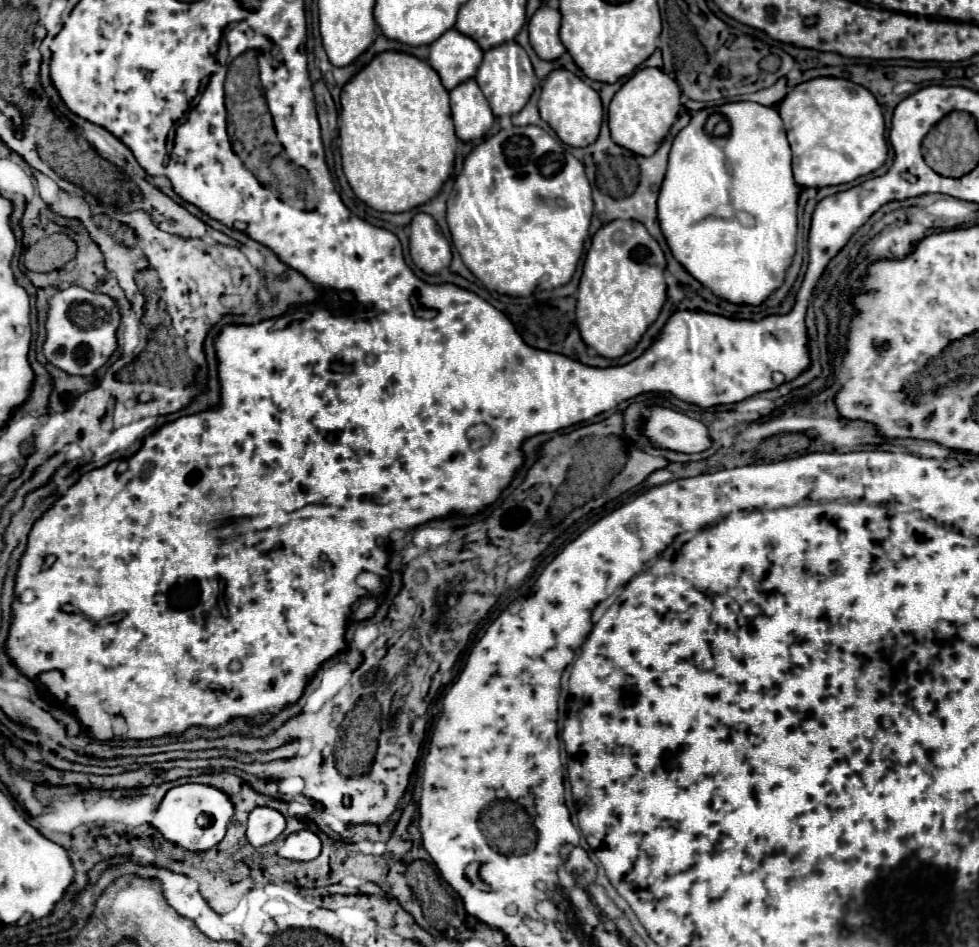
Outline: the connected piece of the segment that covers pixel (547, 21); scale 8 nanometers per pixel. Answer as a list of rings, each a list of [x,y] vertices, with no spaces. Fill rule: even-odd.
[[[542,5],[530,19],[528,23],[530,45],[540,59],[554,61],[568,52],[558,37],[558,29],[560,29],[560,11],[550,5]]]

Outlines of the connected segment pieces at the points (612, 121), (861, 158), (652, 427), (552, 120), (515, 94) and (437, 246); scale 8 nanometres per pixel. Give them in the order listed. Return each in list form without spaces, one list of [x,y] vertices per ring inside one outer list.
[[[640,69],[614,95],[608,107],[608,125],[616,145],[636,155],[650,157],[656,153],[662,139],[668,135],[678,113],[680,113],[680,89],[676,81],[670,79],[660,69]]]
[[[818,77],[794,87],[782,103],[776,105],[788,133],[790,149],[792,149],[792,169],[794,181],[800,187],[828,187],[852,183],[854,179],[868,175],[882,167],[888,159],[888,143],[886,143],[886,125],[882,117],[882,109],[874,95],[846,79],[836,77]]]
[[[664,407],[650,409],[644,433],[656,447],[680,453],[700,453],[712,445],[708,427],[702,421]]]
[[[556,69],[548,75],[542,85],[542,95],[538,101],[540,117],[554,129],[562,143],[570,147],[588,147],[596,141],[604,117],[604,109],[600,103],[600,95],[586,85],[580,77],[566,69]]]
[[[508,41],[504,45],[498,45],[496,49],[490,49],[484,53],[484,61],[478,69],[476,83],[480,85],[484,97],[488,99],[494,117],[504,117],[504,115],[516,115],[522,111],[522,107],[528,103],[532,91],[534,91],[534,69],[532,63],[526,55],[526,51],[520,47],[520,67],[518,67],[518,43]]]
[[[418,213],[410,223],[410,257],[428,275],[438,273],[452,261],[450,243],[426,213]]]

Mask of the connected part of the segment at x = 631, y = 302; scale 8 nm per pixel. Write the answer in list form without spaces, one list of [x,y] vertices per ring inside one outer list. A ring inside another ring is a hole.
[[[614,221],[606,227],[602,227],[592,239],[592,247],[586,255],[584,273],[582,273],[578,295],[576,295],[576,301],[578,301],[576,323],[578,323],[578,329],[580,329],[582,341],[588,347],[596,349],[596,353],[600,357],[606,357],[606,359],[618,359],[618,357],[626,355],[628,351],[632,351],[638,345],[638,341],[642,339],[642,335],[646,333],[646,329],[658,319],[660,309],[666,301],[664,269],[666,269],[664,253],[660,249],[660,245],[656,243],[656,239],[650,237],[650,233],[644,229],[642,223]],[[618,231],[622,231],[626,241],[614,243]]]

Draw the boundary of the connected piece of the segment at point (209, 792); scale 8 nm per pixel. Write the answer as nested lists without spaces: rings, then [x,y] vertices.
[[[188,783],[188,785],[174,787],[164,795],[150,825],[158,833],[162,833],[162,837],[166,841],[170,841],[182,849],[200,853],[200,851],[212,849],[214,845],[218,845],[224,839],[232,813],[234,813],[232,801],[228,801],[228,797],[224,793],[220,793],[218,789],[206,787],[206,785]]]

